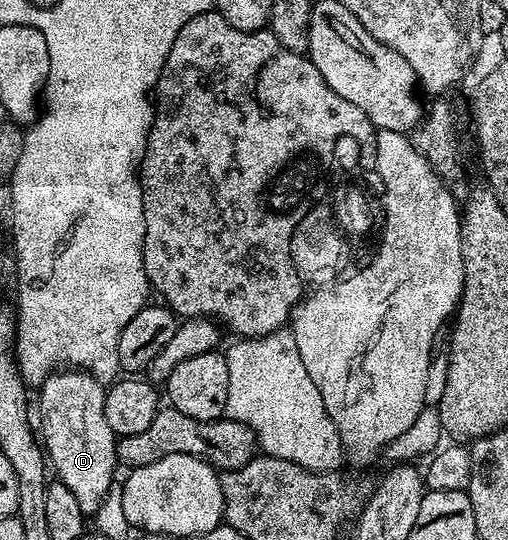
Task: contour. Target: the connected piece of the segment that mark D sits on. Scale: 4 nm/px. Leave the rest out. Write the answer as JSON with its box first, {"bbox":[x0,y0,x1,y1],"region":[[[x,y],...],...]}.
{"bbox":[38,369,117,516],"region":[[[63,369],[53,373],[38,388],[39,427],[46,458],[57,474],[58,482],[65,484],[77,497],[84,516],[94,516],[106,495],[113,488],[111,474],[117,468],[115,445],[117,437],[105,421],[105,387],[86,371]]]}

